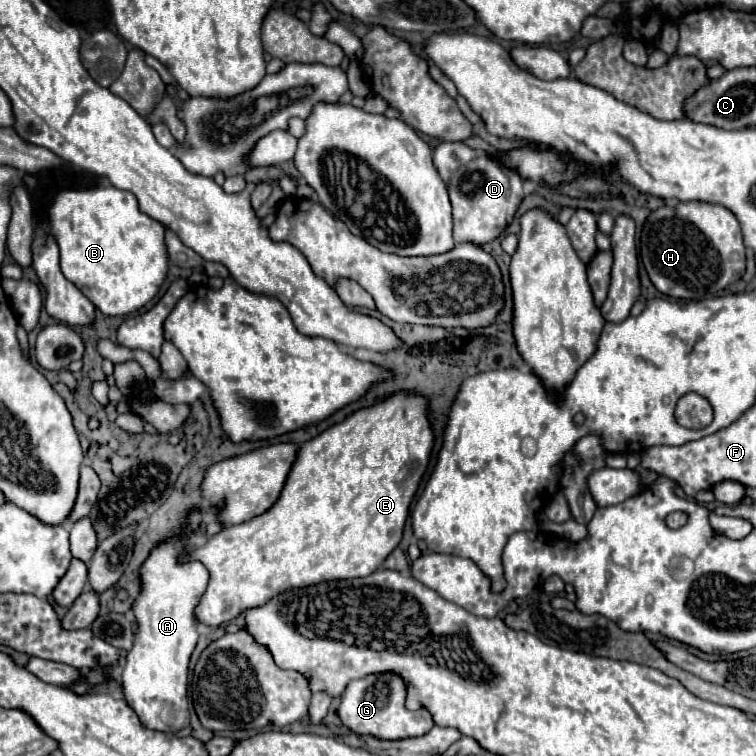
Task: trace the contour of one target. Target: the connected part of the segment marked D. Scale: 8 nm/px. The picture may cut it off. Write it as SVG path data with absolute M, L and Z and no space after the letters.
M441 142L433 152L433 164L449 190L453 204L453 238L475 246L499 238L513 220L521 198L521 176L513 168L501 166L485 150L469 148L465 142Z

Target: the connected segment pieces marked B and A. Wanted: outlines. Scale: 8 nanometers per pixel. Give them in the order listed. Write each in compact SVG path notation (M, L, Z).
M115 186L61 188L49 196L49 232L61 252L61 270L105 316L123 316L143 308L167 274L161 222L139 210L137 198Z
M193 508L187 512L185 522L181 530L173 536L167 536L161 540L147 556L139 570L139 580L141 580L141 590L139 596L133 602L133 614L135 614L135 642L133 648L125 656L125 666L121 674L121 684L123 684L123 696L127 704L137 712L141 718L143 726L151 730L161 730L161 732L177 732L185 726L189 726L189 701L187 694L187 680L189 672L189 658L191 652L195 650L197 644L197 618L195 618L195 608L197 602L201 600L201 594L207 588L209 582L209 570L197 560L187 560L181 562L181 556L187 556L195 550L191 544L191 538L197 534L201 522L203 522L205 512L199 508Z

